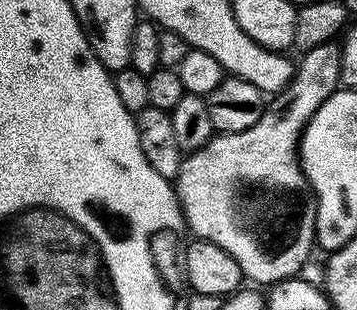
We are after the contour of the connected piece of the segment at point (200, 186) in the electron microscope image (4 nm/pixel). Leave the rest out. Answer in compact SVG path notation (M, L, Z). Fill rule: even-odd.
M340 44L311 47L311 51L300 54L299 60L287 87L272 98L255 127L247 127L247 131L238 133L217 133L203 148L196 149L182 160L175 178L177 201L181 204L188 232L194 238L223 247L223 251L227 251L227 255L239 263L242 278L249 280L250 277L264 287L296 278L310 260L309 252L315 249L317 202L301 170L299 142L305 124L332 93L338 92L341 85Z

